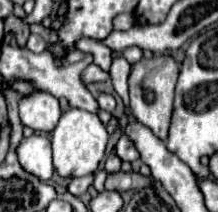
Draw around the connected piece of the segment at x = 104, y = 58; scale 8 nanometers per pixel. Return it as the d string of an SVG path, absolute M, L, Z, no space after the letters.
M79 40L77 48L93 54L93 62L97 66L101 66L103 70L109 70L109 66L111 66L111 50L105 44L101 44L97 40Z

